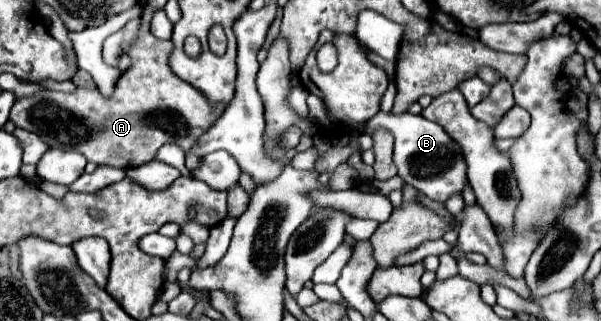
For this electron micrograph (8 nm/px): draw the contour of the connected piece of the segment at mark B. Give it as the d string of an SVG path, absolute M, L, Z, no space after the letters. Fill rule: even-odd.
M380 111L366 123L366 133L374 133L374 129L388 129L394 135L394 163L398 167L398 175L404 183L414 185L428 199L444 203L452 193L458 193L466 185L466 163L458 143L434 121L424 119L422 115L394 115Z

